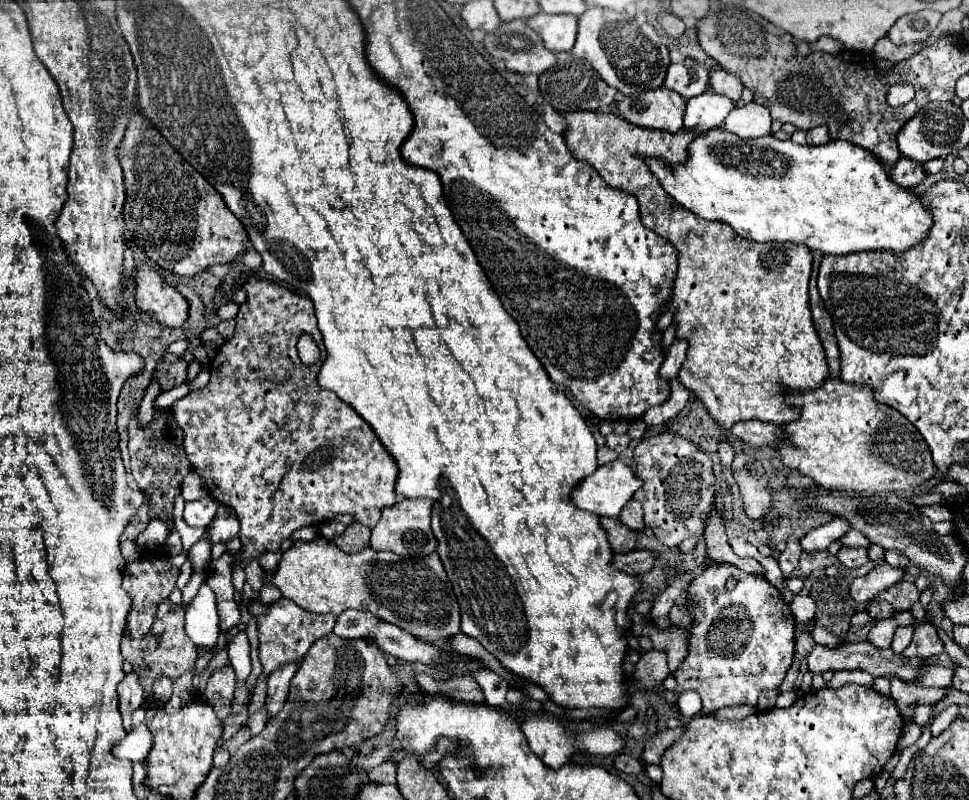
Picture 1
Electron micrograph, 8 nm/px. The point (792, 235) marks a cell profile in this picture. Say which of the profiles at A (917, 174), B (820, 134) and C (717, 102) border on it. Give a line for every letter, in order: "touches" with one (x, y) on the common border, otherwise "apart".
A: touches (894, 180)
B: touches (817, 144)
C: touches (711, 128)

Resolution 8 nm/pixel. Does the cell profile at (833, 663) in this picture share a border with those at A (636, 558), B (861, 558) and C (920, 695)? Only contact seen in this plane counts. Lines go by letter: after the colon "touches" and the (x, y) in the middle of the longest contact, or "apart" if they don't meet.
A: apart
B: apart
C: touches (902, 679)

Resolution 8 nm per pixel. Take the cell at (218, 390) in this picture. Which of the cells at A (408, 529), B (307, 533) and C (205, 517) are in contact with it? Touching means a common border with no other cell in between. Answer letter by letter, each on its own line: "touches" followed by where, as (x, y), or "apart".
A: touches (381, 513)
B: touches (304, 527)
C: touches (215, 499)

